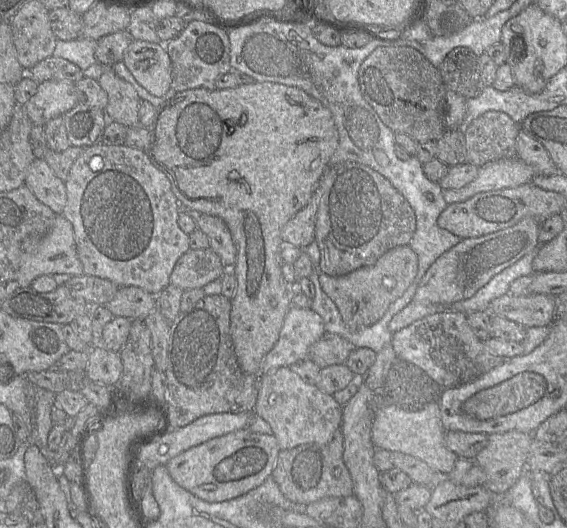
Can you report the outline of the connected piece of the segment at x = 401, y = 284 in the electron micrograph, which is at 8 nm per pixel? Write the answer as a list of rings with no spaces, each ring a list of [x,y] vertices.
[[[408,245],[397,246],[383,254],[373,265],[359,268],[343,276],[318,273],[322,290],[336,305],[343,322],[351,330],[360,330],[376,323],[388,307],[414,280],[418,259]]]

